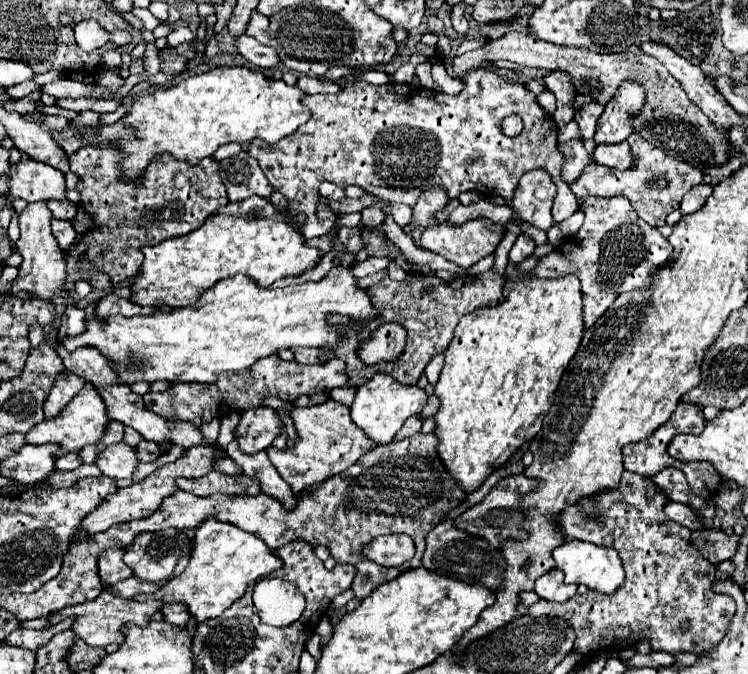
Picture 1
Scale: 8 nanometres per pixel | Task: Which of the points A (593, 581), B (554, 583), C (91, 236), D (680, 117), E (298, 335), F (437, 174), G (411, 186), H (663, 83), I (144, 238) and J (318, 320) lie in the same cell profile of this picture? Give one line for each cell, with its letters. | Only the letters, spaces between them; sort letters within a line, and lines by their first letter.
A
B
C I
D H
E J
F G

